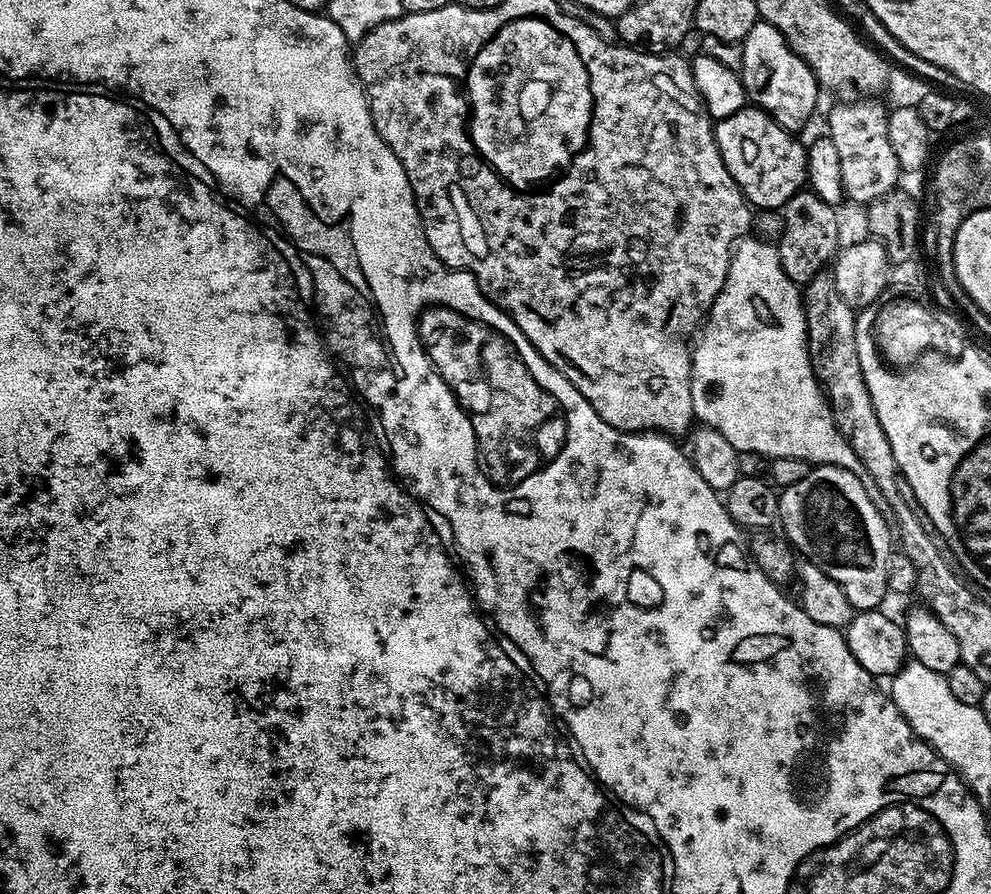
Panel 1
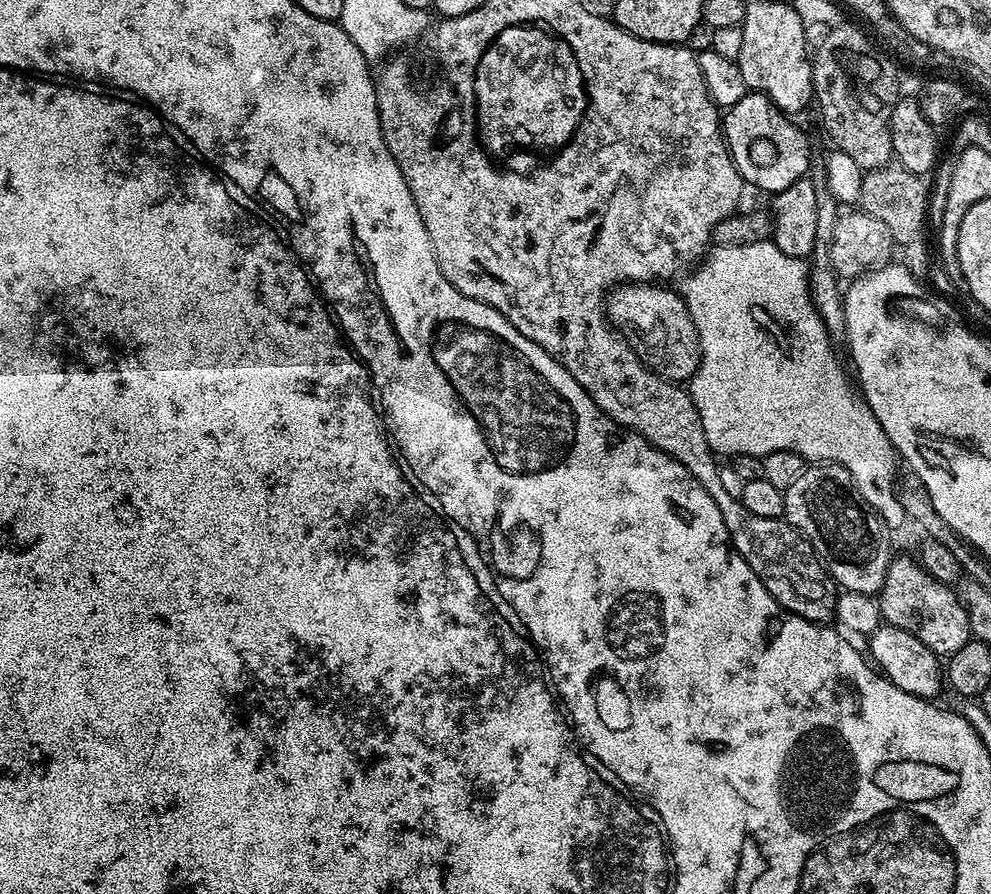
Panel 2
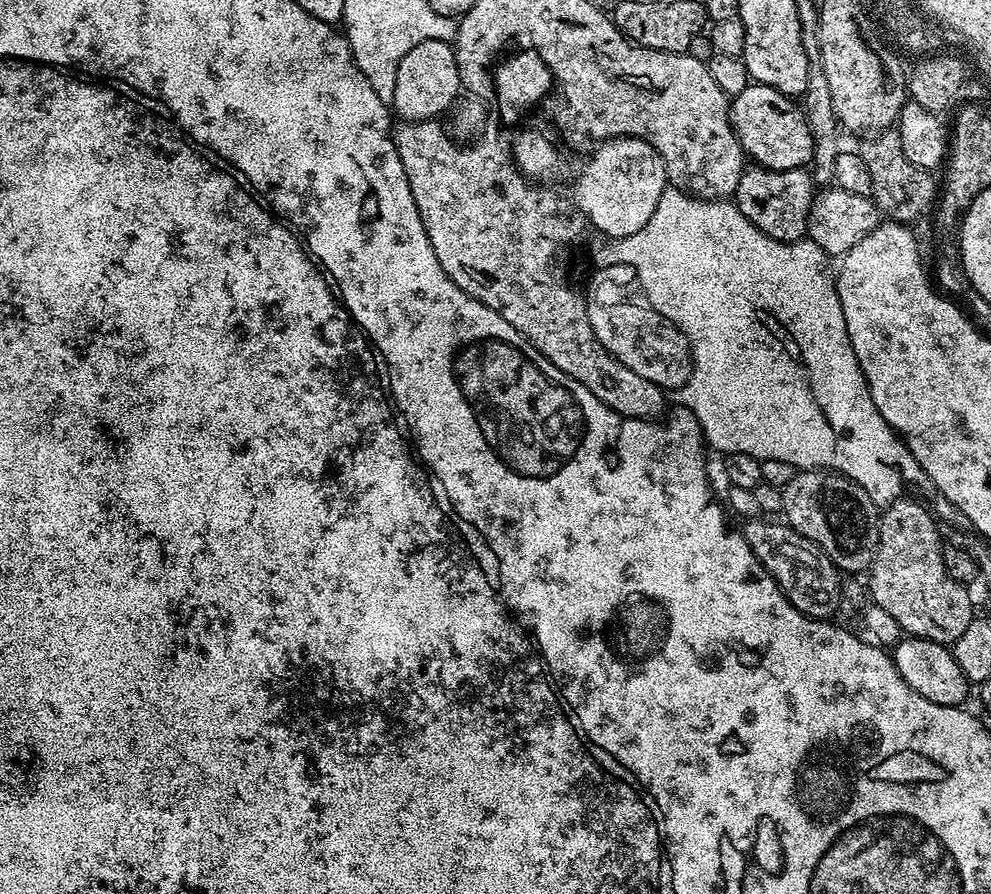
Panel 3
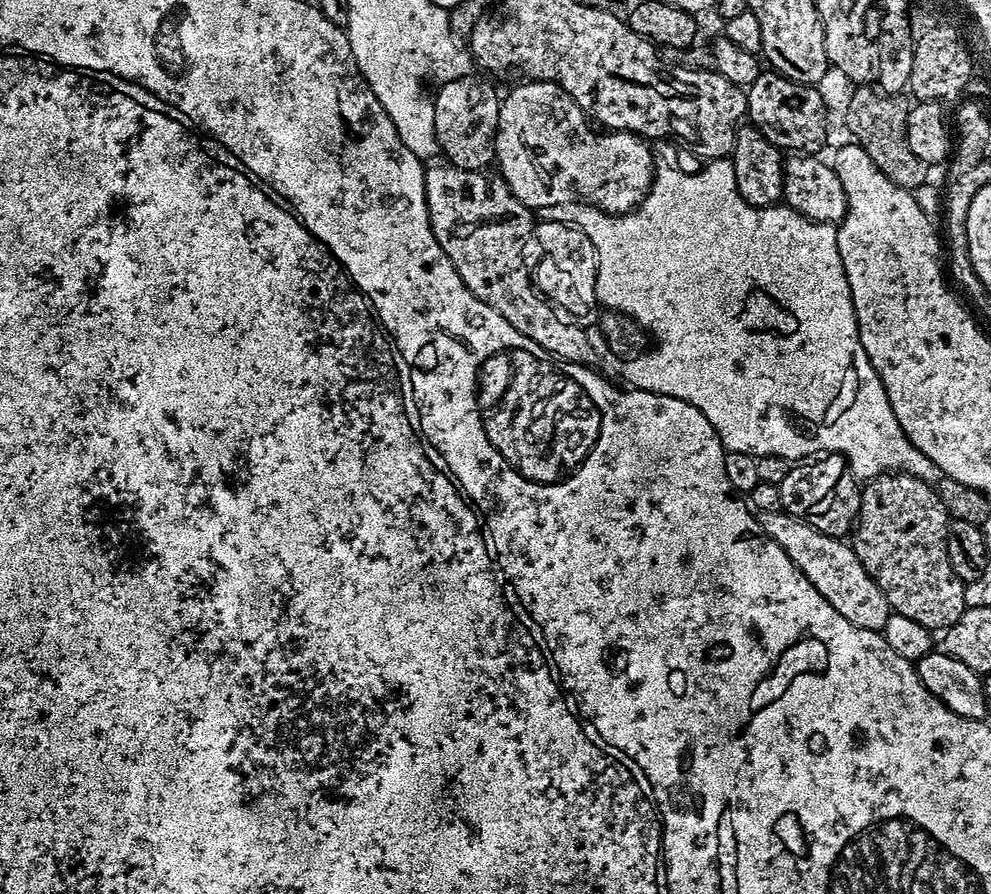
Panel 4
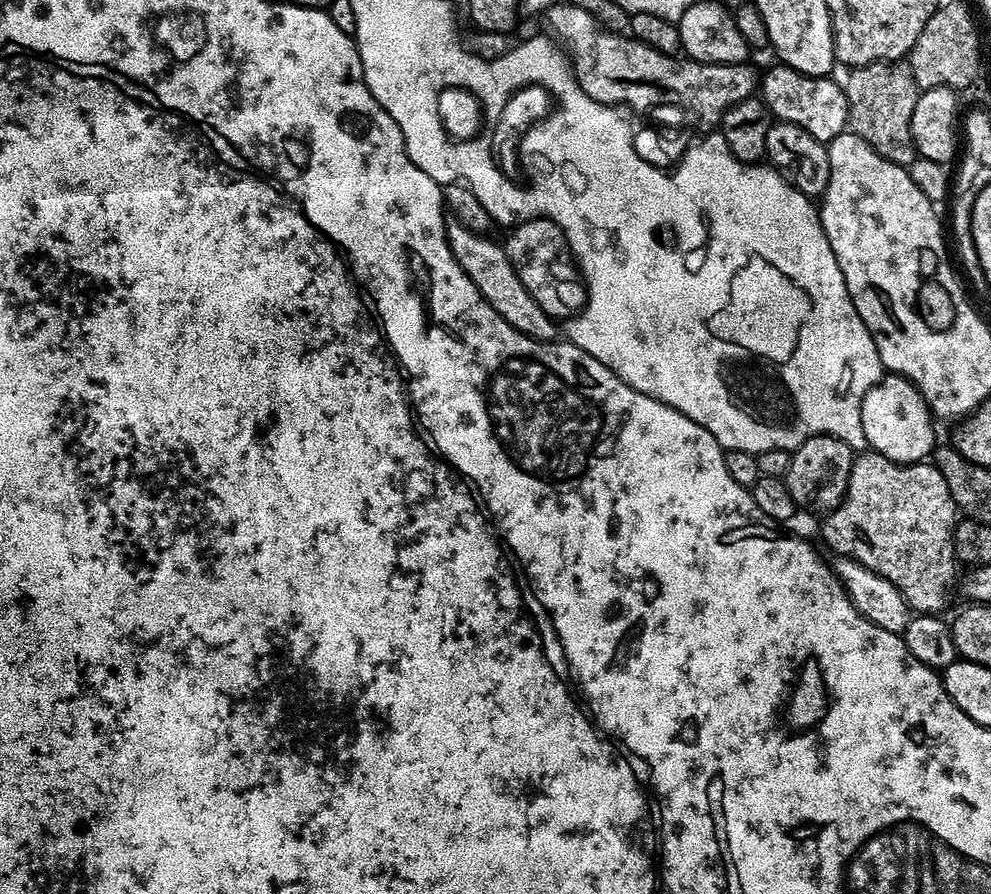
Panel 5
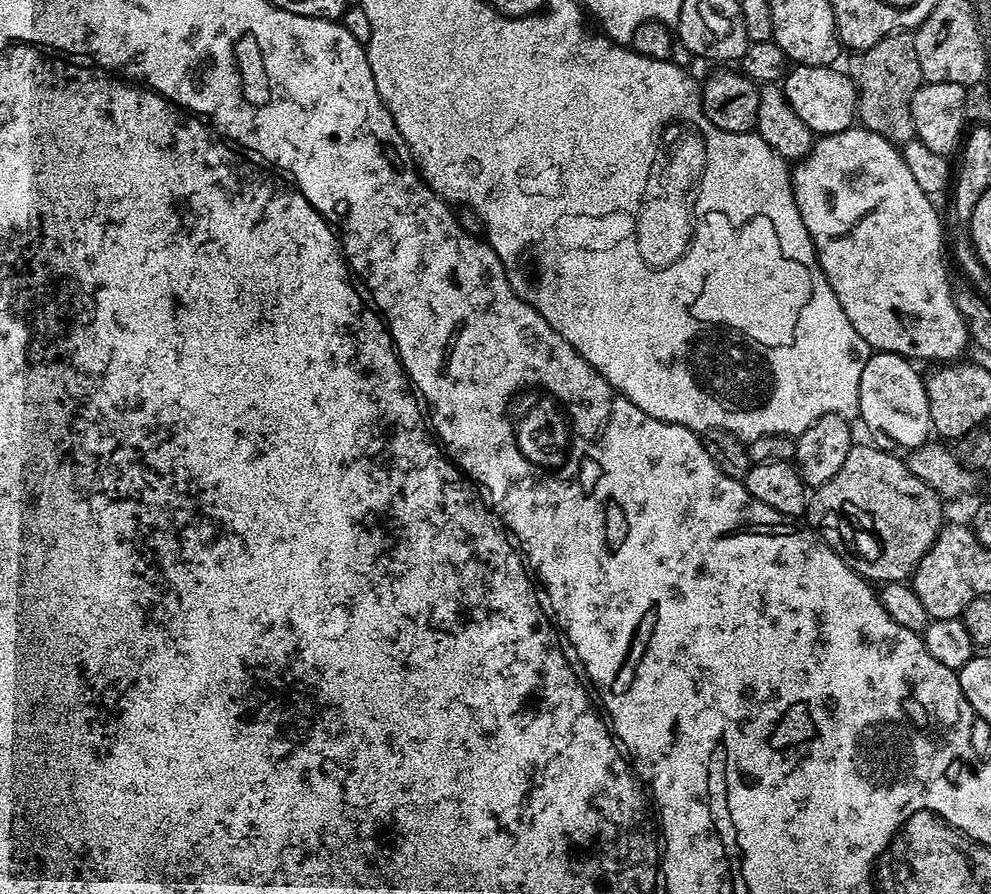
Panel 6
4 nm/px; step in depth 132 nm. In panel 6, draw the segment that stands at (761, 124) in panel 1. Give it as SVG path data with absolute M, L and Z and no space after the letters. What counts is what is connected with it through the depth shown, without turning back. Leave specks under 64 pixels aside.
M798 64L789 71L782 81L784 97L790 102L794 114L810 126L814 134L829 136L853 127L858 120L856 84L847 71L836 66Z

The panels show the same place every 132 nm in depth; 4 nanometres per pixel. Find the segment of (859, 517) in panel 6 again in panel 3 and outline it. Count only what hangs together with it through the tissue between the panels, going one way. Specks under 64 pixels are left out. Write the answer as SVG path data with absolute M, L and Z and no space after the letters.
M901 498L883 509L878 550L872 560L870 575L871 603L887 610L898 621L901 633L908 636L951 646L974 619L969 589L946 574L936 520L916 500Z

